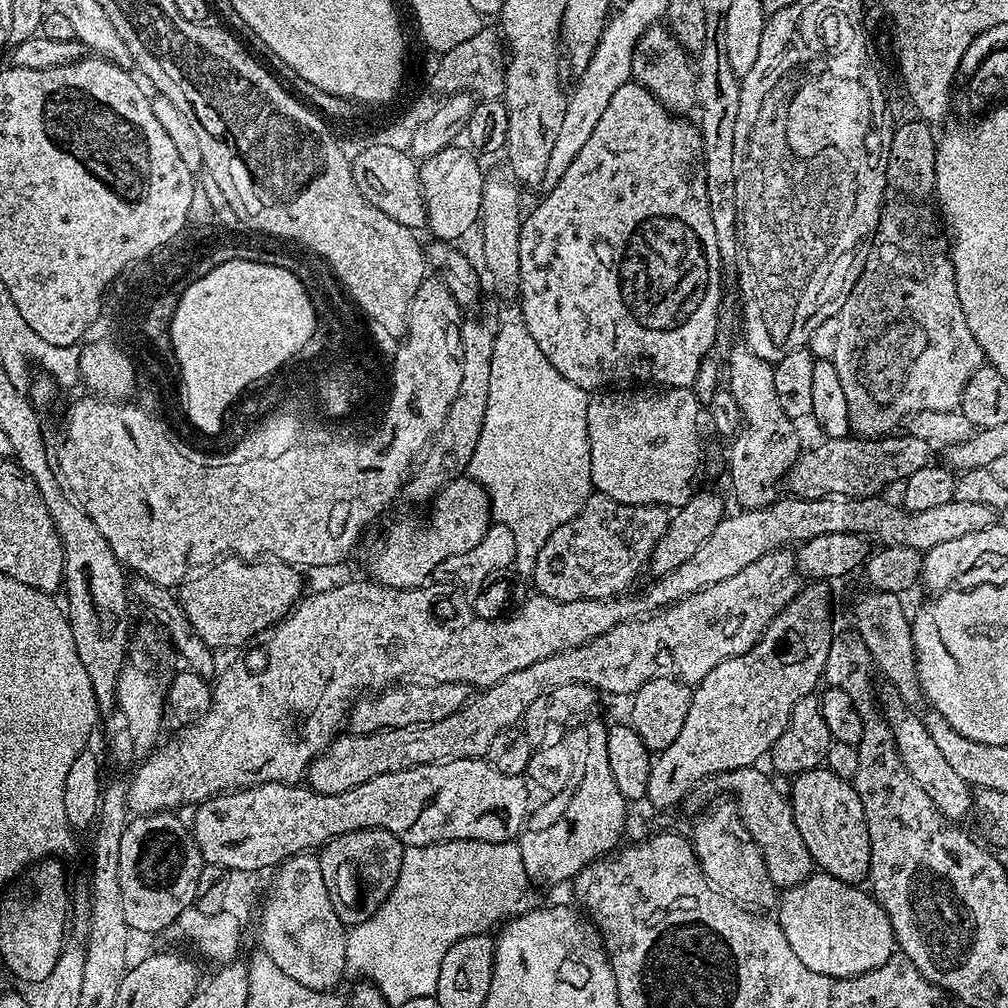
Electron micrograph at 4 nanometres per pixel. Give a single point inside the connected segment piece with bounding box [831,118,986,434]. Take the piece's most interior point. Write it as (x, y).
(903, 345)

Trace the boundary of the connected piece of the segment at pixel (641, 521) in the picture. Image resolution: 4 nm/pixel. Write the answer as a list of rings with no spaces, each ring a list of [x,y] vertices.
[[[593,494],[570,522],[559,524],[546,538],[530,579],[537,593],[562,602],[607,600],[624,588],[652,559],[652,551],[666,530],[669,513],[658,504],[623,504]]]

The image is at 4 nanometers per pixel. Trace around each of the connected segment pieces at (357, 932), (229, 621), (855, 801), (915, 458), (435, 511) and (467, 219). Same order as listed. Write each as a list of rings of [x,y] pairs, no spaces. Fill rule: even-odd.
[[[447,840],[441,844],[405,847],[398,882],[386,902],[382,902],[380,909],[366,918],[366,922],[347,929],[344,937],[347,971],[371,982],[393,1006],[410,1002],[410,998],[435,996],[438,970],[442,970],[446,950],[462,938],[487,933],[488,927],[498,920],[502,922],[529,911],[537,903],[535,891],[537,889],[526,874],[526,866],[522,866],[519,843]]]
[[[227,555],[211,566],[205,567],[199,574],[185,579],[179,585],[178,599],[191,625],[197,631],[198,637],[202,638],[206,646],[213,650],[220,650],[220,648],[240,650],[248,644],[247,640],[254,639],[259,632],[267,633],[296,607],[302,596],[299,574],[301,575],[293,565],[283,564],[281,560],[264,558],[259,562],[253,562]]]
[[[827,766],[811,768],[791,781],[790,803],[798,834],[802,834],[806,850],[810,850],[813,865],[845,884],[859,885],[860,879],[869,875],[872,851],[866,814],[851,783],[838,778]]]
[[[885,435],[881,444],[875,444],[872,438],[821,439],[816,452],[801,451],[800,457],[792,464],[786,475],[786,483],[792,491],[789,493],[809,502],[821,500],[824,496],[880,496],[887,484],[907,480],[914,470],[925,468],[930,462],[930,445],[921,436],[892,435]]]
[[[462,474],[451,480],[447,486],[440,489],[430,504],[430,525],[412,530],[411,524],[400,520],[389,526],[380,541],[374,541],[368,548],[366,560],[372,572],[371,577],[377,582],[389,585],[391,588],[418,588],[421,587],[432,575],[432,570],[440,562],[450,556],[469,552],[486,536],[492,525],[491,500],[487,489],[472,477]]]
[[[449,146],[442,149],[440,153],[425,159],[419,165],[420,186],[424,195],[426,210],[428,211],[429,233],[437,240],[447,240],[449,242],[459,241],[459,236],[467,234],[471,228],[477,227],[480,218],[480,207],[482,206],[483,182],[486,175],[485,169],[480,169],[480,164],[475,155],[467,147]]]

